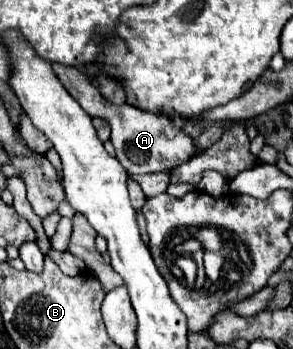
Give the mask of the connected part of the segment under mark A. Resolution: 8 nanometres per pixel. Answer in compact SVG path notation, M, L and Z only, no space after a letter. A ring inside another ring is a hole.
M53 63L53 71L63 83L63 87L69 91L69 95L91 115L91 117L101 117L109 121L111 125L111 143L115 147L119 163L125 167L129 175L137 173L159 173L159 171L171 171L179 165L183 165L189 157L195 157L199 151L189 135L185 135L179 127L177 121L165 117L165 115L155 115L155 113L145 113L139 111L133 105L113 105L107 103L97 87L87 79L87 75L77 69L77 67L61 67L61 63Z

